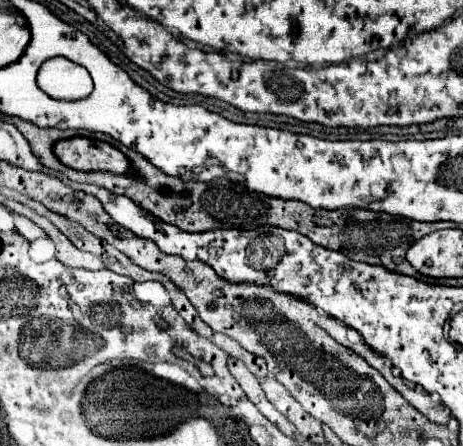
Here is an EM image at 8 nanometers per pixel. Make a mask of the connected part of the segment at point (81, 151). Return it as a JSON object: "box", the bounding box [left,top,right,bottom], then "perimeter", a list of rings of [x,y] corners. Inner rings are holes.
{"box":[54,136,130,174],"perimeter":[[[84,136],[60,140],[54,144],[54,154],[62,164],[80,172],[112,172],[130,174],[130,160],[114,146]]]}

